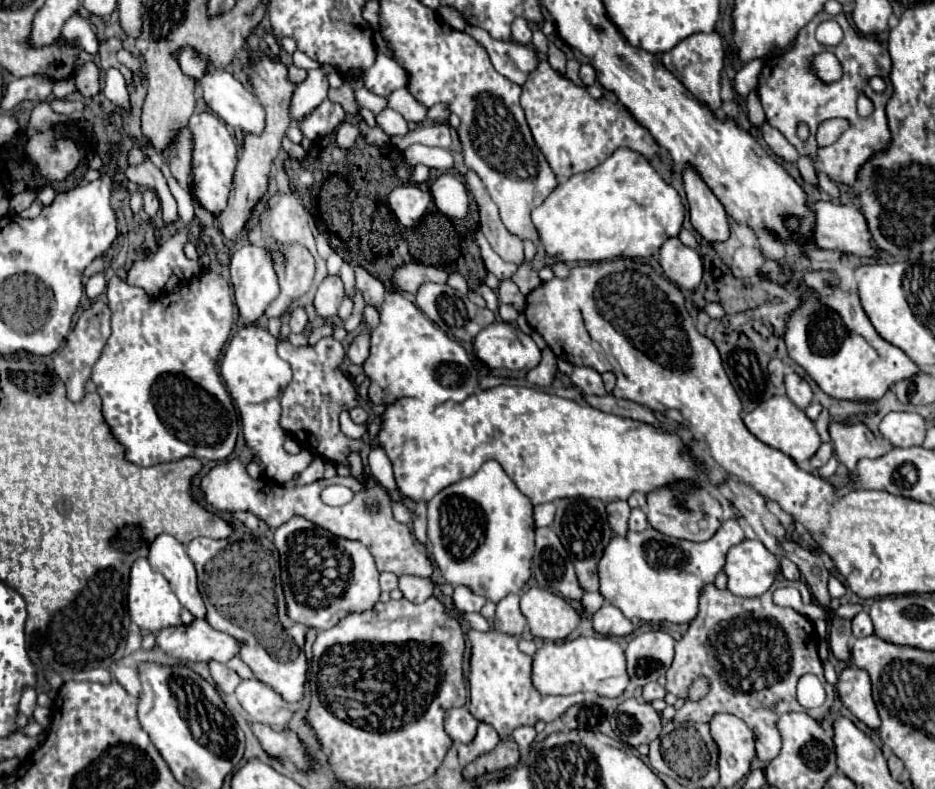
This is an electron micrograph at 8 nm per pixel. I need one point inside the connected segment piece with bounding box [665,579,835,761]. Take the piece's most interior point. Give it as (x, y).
(753, 651)

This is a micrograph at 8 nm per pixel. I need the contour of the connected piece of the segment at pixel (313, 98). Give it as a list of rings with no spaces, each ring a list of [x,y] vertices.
[[[323,65],[323,69],[311,71],[307,79],[297,85],[289,103],[289,117],[293,123],[301,123],[307,115],[313,113],[315,107],[319,107],[327,99],[329,81],[323,73],[317,73],[317,71],[333,71],[333,67]]]

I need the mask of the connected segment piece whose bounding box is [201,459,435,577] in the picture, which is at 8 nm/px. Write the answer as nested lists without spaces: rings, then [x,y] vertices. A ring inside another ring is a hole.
[[[231,459],[227,463],[217,465],[215,469],[211,469],[203,481],[201,481],[201,489],[205,491],[205,499],[207,503],[211,503],[215,509],[223,509],[223,511],[251,511],[253,515],[257,515],[259,519],[263,519],[269,527],[279,527],[283,525],[287,519],[291,519],[293,515],[301,515],[305,519],[309,519],[311,523],[331,531],[333,535],[345,537],[345,539],[357,539],[361,541],[365,547],[369,547],[369,551],[375,557],[377,569],[379,571],[391,571],[395,575],[419,575],[419,577],[431,577],[435,571],[435,565],[431,561],[431,557],[427,553],[423,553],[417,545],[415,545],[415,537],[411,533],[411,529],[399,521],[395,521],[393,517],[393,497],[389,495],[387,489],[383,489],[371,475],[367,475],[363,471],[361,477],[339,477],[335,475],[333,479],[319,479],[315,483],[307,483],[307,485],[295,485],[295,487],[283,487],[279,485],[275,479],[269,477],[259,477],[259,479],[251,479],[245,471],[245,467],[241,465],[241,461]],[[321,483],[341,483],[345,487],[349,487],[355,497],[341,507],[329,507],[321,501]],[[375,501],[379,503],[379,511],[377,513],[369,513],[365,509],[365,503]]]

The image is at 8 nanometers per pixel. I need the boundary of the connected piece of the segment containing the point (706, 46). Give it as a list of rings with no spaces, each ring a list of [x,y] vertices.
[[[695,33],[687,39],[683,39],[679,45],[675,45],[671,51],[667,51],[661,61],[663,65],[699,99],[703,101],[713,113],[721,109],[721,71],[723,71],[723,45],[719,33]]]

